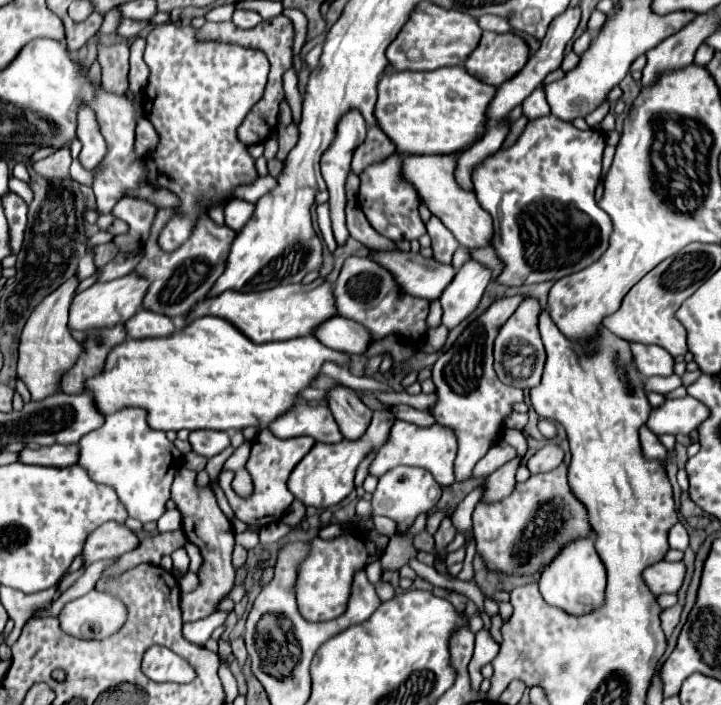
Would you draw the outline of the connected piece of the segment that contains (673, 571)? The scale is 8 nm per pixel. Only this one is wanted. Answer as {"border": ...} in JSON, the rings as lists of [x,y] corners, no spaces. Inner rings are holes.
{"border":[[[658,562],[654,566],[648,566],[644,570],[644,582],[648,588],[658,596],[658,594],[676,594],[684,582],[686,576],[686,566],[684,562]]]}

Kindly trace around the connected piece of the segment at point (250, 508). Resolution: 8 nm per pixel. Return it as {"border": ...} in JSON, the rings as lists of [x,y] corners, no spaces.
{"border":[[[262,430],[256,438],[254,438],[254,444],[252,444],[252,454],[250,454],[250,460],[246,464],[246,470],[248,474],[252,476],[252,484],[254,484],[254,490],[248,498],[240,498],[234,490],[232,490],[232,480],[234,480],[234,472],[230,470],[222,470],[220,472],[220,486],[222,490],[226,492],[228,496],[228,502],[230,502],[230,508],[234,510],[236,518],[240,518],[242,522],[246,524],[252,524],[252,526],[266,526],[274,520],[280,520],[288,506],[292,504],[294,496],[292,492],[288,490],[286,482],[288,482],[288,476],[290,472],[294,470],[294,466],[310,452],[310,448],[314,446],[314,440],[310,436],[302,436],[302,438],[288,438],[288,440],[280,440],[276,438],[270,430]]]}

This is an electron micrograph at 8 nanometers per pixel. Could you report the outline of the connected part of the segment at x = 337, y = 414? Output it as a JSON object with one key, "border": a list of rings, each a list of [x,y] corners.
{"border":[[[338,384],[326,392],[326,400],[344,438],[356,440],[366,432],[372,420],[372,410],[356,396],[354,390]]]}

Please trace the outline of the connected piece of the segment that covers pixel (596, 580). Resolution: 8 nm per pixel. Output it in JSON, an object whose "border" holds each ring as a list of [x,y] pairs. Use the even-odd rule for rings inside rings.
{"border":[[[574,540],[574,544],[566,544],[566,548],[562,548],[562,552],[550,564],[546,564],[546,568],[542,568],[540,594],[548,604],[558,606],[570,614],[584,614],[598,608],[604,598],[604,588],[606,588],[606,568],[602,566],[602,560],[594,550],[592,540]]]}

